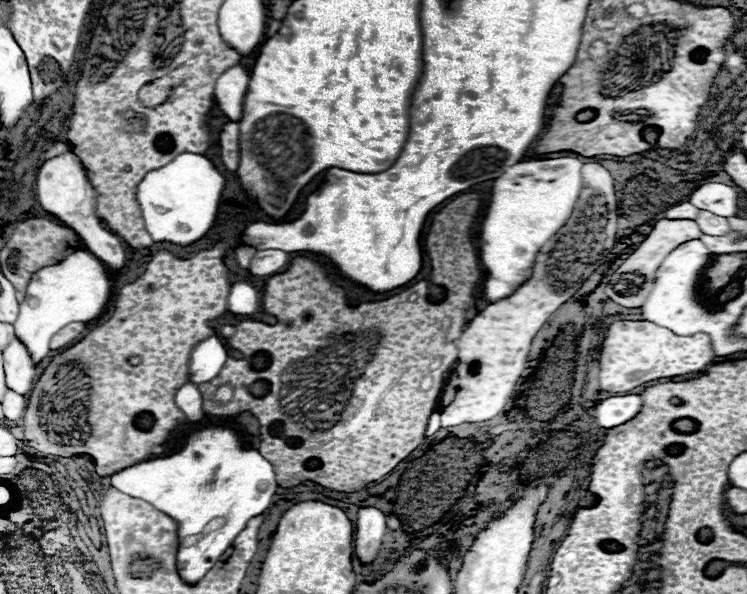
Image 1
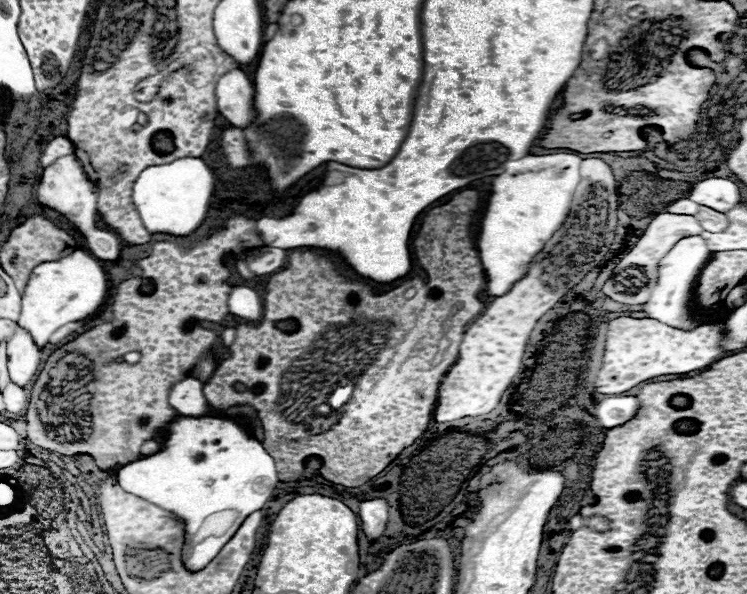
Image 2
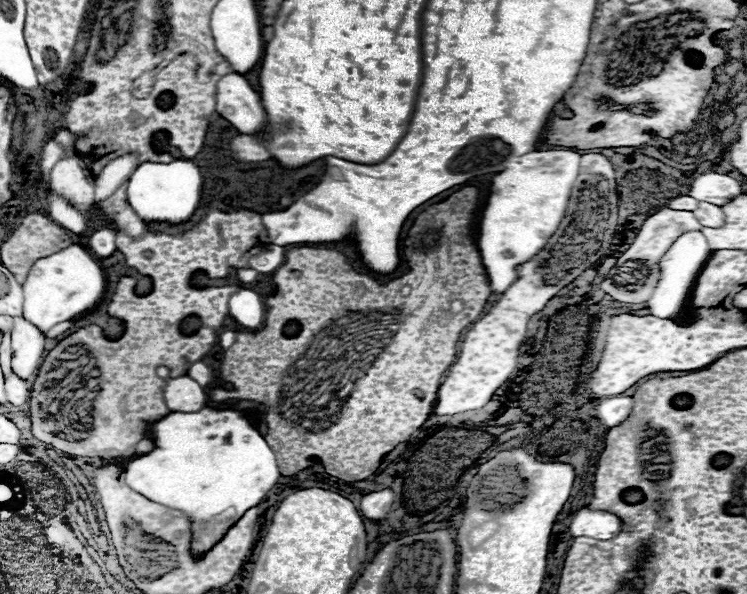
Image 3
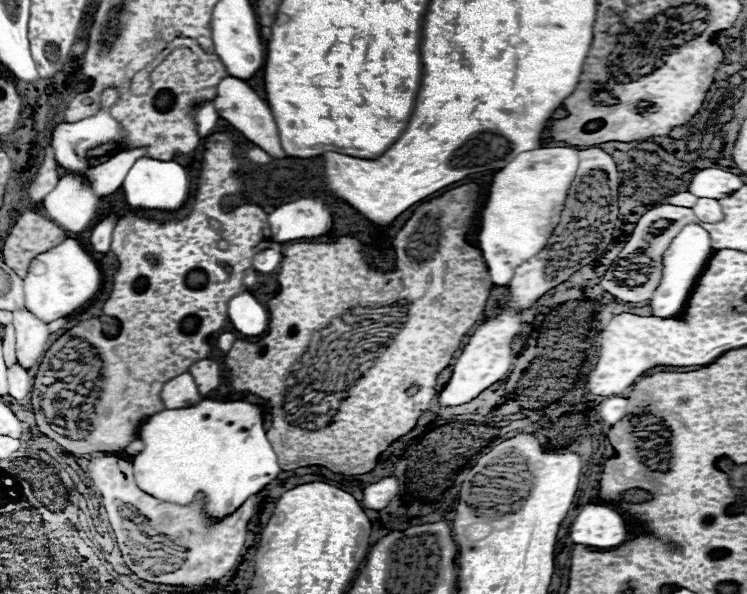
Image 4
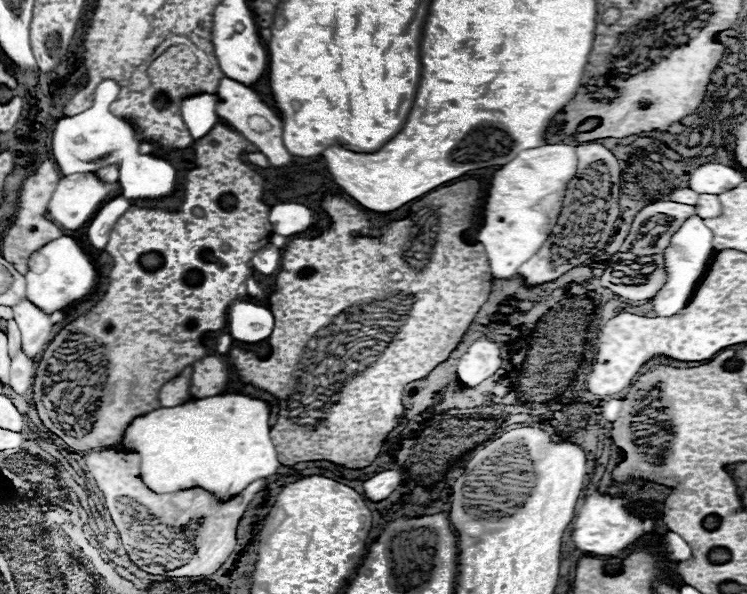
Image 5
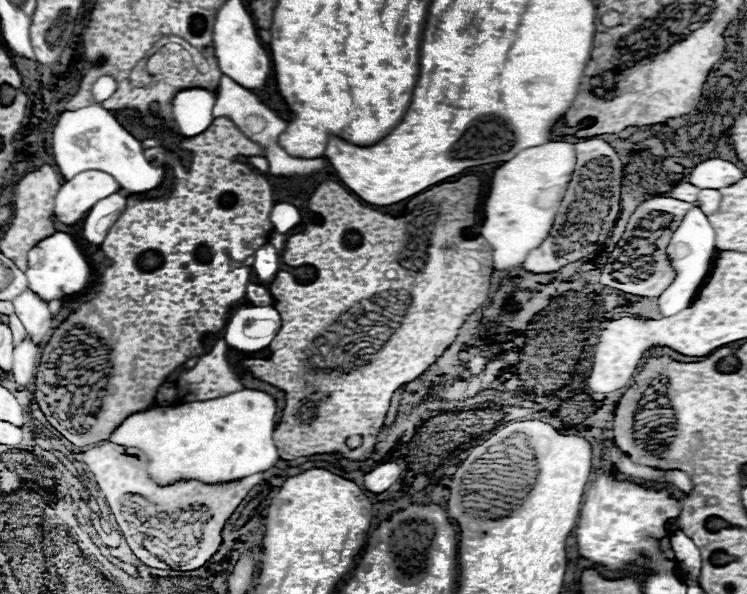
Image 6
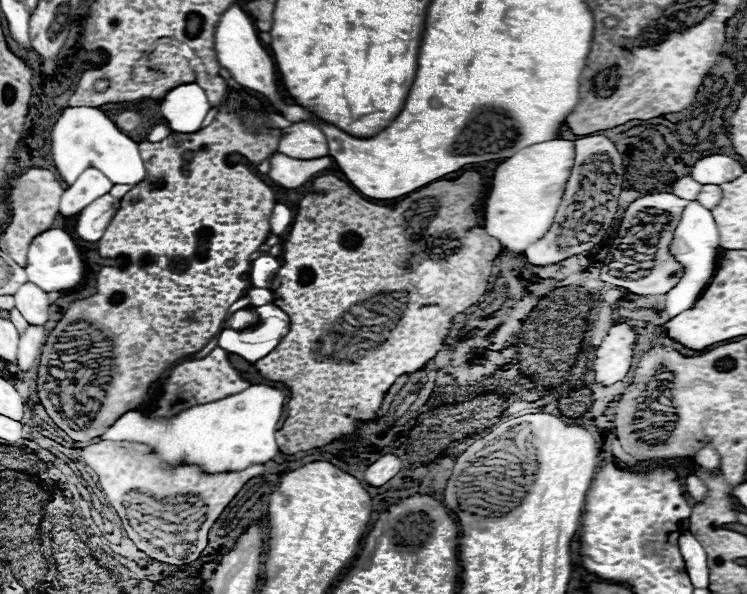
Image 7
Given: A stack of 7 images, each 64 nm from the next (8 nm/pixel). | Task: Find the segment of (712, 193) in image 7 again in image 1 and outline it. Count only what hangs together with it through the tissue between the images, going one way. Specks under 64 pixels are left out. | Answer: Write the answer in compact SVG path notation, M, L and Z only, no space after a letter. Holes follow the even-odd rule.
M700 210L696 222L698 222L700 230L702 230L704 234L708 234L708 236L726 236L726 234L730 232L728 220L726 220L726 218L718 218L718 216L710 214L710 212L702 212L702 210Z

